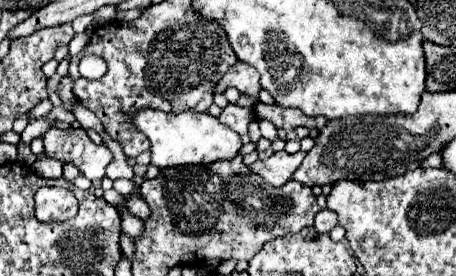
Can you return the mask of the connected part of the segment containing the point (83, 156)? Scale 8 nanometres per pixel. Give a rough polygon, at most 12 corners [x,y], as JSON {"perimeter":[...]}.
{"perimeter":[[50,128],[44,154],[102,180],[112,160],[82,128]]}

